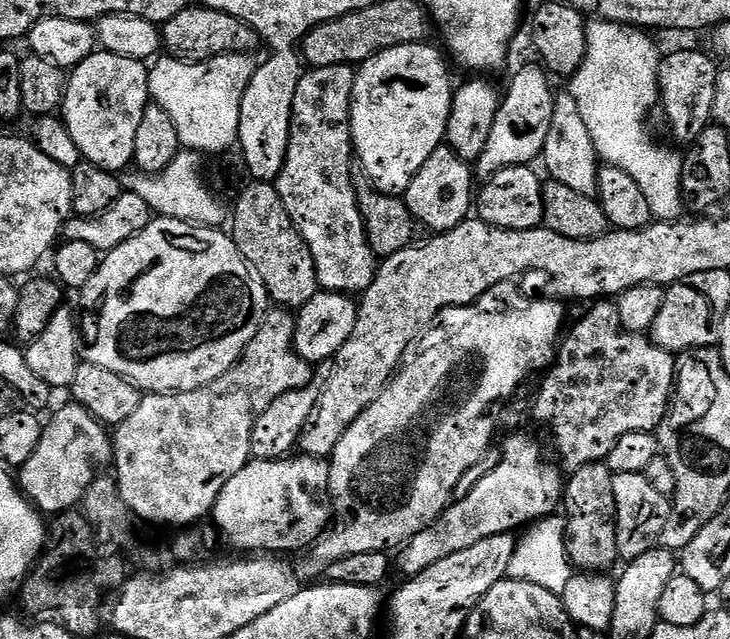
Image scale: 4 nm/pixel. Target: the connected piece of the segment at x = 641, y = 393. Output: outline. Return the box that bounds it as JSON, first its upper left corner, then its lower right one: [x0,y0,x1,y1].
[532,317,678,474]

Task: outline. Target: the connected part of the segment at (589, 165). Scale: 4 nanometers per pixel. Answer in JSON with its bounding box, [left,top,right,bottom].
[540,92,600,197]

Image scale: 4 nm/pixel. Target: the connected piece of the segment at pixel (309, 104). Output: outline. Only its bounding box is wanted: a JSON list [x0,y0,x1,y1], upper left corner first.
[274,64,378,294]

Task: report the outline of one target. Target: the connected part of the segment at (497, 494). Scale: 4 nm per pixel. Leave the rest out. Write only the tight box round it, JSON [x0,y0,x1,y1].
[399,436,564,577]

